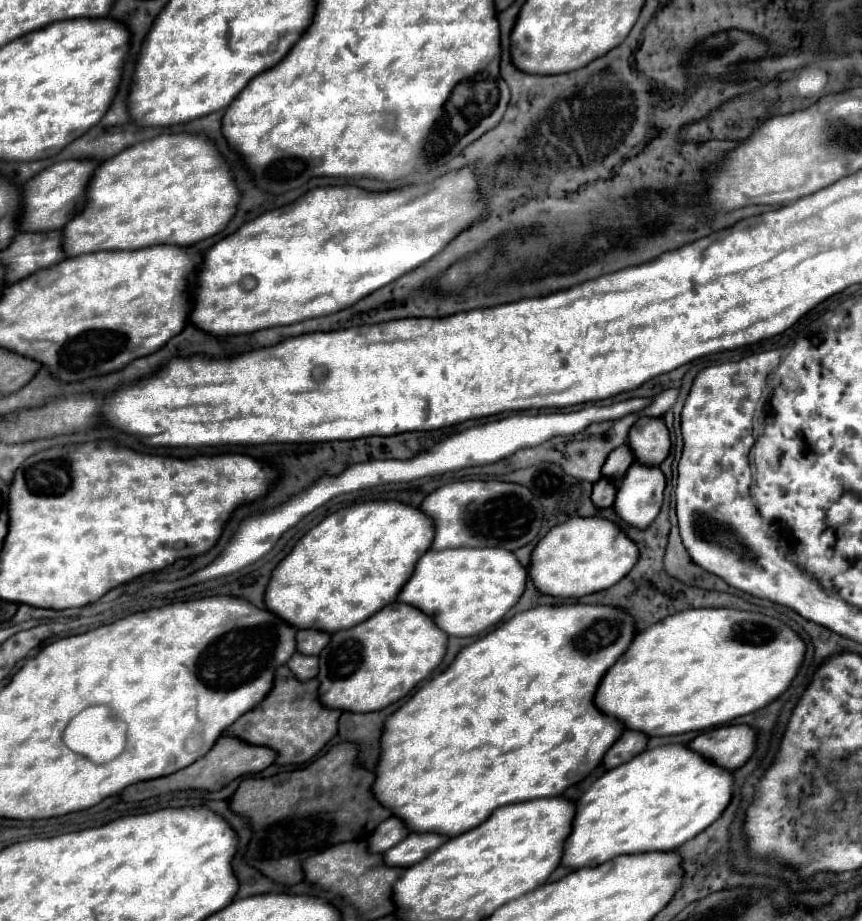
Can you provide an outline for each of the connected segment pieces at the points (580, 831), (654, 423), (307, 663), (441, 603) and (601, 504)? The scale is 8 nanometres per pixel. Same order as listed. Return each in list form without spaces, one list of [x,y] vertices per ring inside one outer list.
[[[664,745],[642,751],[632,761],[606,771],[576,801],[572,831],[566,837],[562,865],[570,869],[602,865],[618,855],[636,855],[650,851],[674,851],[708,825],[712,825],[732,799],[732,775],[726,769],[712,767],[686,745]]]
[[[640,417],[630,429],[628,447],[638,463],[648,467],[660,465],[670,453],[670,435],[664,421]]]
[[[294,653],[286,665],[290,667],[290,671],[298,681],[310,681],[318,675],[318,657],[306,657]]]
[[[460,547],[424,553],[396,601],[424,611],[446,635],[472,637],[496,625],[518,603],[524,587],[526,569],[514,553],[498,547]]]
[[[600,479],[598,483],[594,483],[594,491],[592,491],[592,501],[598,509],[606,509],[612,507],[616,497],[616,485],[610,483],[608,479]]]

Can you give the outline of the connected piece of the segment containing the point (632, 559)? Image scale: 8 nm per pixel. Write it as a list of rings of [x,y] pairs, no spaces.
[[[600,517],[568,519],[562,525],[552,527],[534,547],[528,577],[542,595],[560,599],[580,599],[590,593],[604,591],[616,585],[630,573],[638,561],[638,547],[614,525]]]

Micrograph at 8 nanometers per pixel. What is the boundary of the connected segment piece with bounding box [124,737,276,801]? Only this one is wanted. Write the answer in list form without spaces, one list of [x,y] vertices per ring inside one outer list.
[[[220,737],[214,747],[204,755],[200,757],[196,763],[192,763],[190,767],[170,775],[170,777],[160,777],[160,779],[154,779],[154,781],[144,781],[144,783],[138,783],[138,785],[132,785],[124,797],[130,799],[130,801],[144,801],[144,799],[150,799],[150,797],[156,797],[156,795],[162,795],[162,793],[168,793],[168,791],[182,791],[182,789],[202,789],[202,791],[218,791],[222,787],[226,787],[230,781],[234,781],[236,777],[242,777],[242,775],[254,775],[254,773],[260,773],[264,771],[266,767],[270,767],[274,763],[274,751],[268,749],[268,747],[256,747],[256,745],[248,745],[236,737]]]

